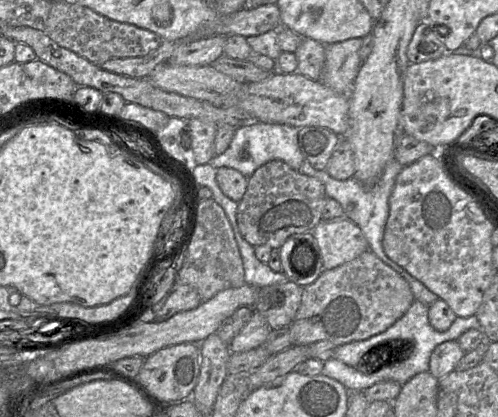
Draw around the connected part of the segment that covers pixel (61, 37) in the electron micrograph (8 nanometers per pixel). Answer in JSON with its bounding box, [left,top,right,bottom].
[44,2,164,66]

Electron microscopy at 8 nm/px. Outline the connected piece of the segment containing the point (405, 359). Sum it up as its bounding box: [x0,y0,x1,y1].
[334,300,482,384]

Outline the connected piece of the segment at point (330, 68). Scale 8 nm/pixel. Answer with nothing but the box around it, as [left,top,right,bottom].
[320,38,362,94]

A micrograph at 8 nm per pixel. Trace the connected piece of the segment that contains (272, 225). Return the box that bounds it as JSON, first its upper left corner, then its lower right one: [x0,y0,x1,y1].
[237,160,327,250]

